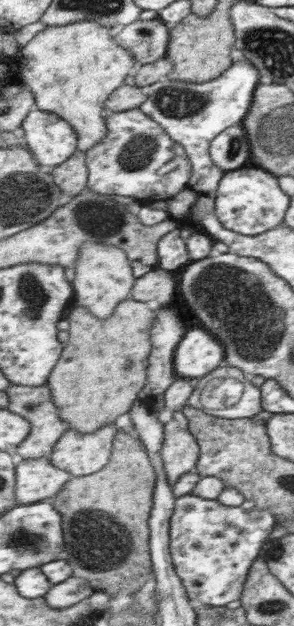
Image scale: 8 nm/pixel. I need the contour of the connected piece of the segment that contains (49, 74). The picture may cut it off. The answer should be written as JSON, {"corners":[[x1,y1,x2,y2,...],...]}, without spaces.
{"corners":[[79,21,65,27,49,26,21,48,20,58,23,80,35,94,39,109,55,112,72,123,80,135,80,149,86,152,97,147,99,142,105,141,107,134,110,133,106,118,109,113,107,102,110,102,110,98,125,86,127,77,131,75,135,63,139,61,131,51,127,51,122,43,119,43,118,37,111,35,111,28,97,21]]}

